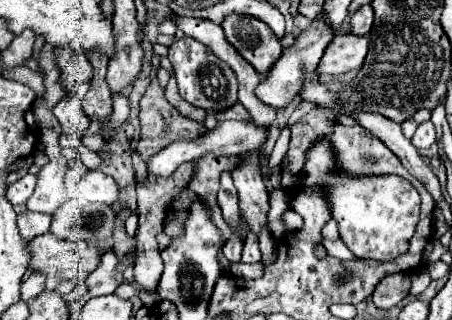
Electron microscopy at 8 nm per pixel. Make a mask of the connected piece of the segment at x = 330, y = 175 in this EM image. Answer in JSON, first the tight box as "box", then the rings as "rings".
{"box":[303,138,419,260],"rings":[[[329,138],[311,146],[307,162],[303,164],[303,186],[325,184],[325,196],[329,203],[331,218],[339,226],[339,236],[357,258],[393,260],[407,252],[409,238],[419,222],[419,192],[401,176],[349,177],[336,171],[335,150],[331,150]]]}

